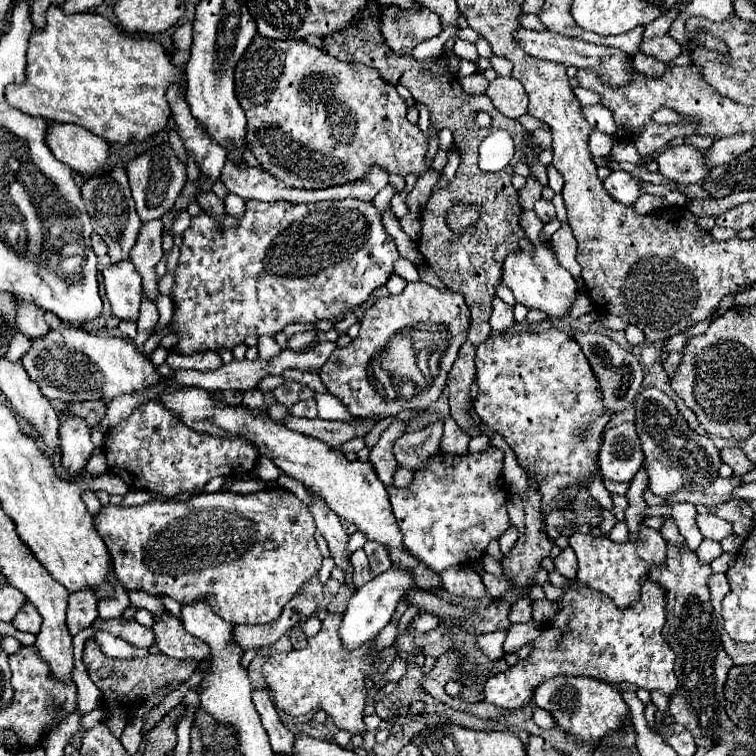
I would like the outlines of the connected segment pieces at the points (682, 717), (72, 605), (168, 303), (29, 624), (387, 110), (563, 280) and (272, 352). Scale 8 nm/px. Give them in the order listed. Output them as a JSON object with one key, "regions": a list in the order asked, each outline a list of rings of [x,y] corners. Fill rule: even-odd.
{"regions":[[[[667,544],[665,568],[653,568],[649,574],[649,578],[665,590],[667,622],[663,628],[663,638],[669,642],[677,656],[675,676],[679,686],[669,698],[669,708],[665,714],[671,716],[671,724],[681,724],[693,734],[697,748],[713,748],[723,732],[731,732],[735,728],[735,724],[725,714],[723,698],[723,684],[727,680],[729,668],[733,666],[733,660],[725,654],[717,632],[717,620],[709,600],[711,574],[713,570],[709,566],[701,566],[693,550],[681,552],[671,544]]],[[[89,590],[85,594],[69,594],[69,608],[67,608],[67,626],[71,636],[77,636],[83,628],[91,626],[99,618],[95,610],[93,594]]],[[[159,293],[159,296],[157,296],[156,306],[159,312],[159,320],[154,328],[154,333],[163,329],[173,317],[172,300],[169,296]]],[[[27,602],[25,610],[21,610],[21,614],[17,614],[17,618],[13,620],[13,626],[15,626],[17,630],[21,630],[21,632],[37,634],[39,628],[41,628],[41,616],[39,616],[37,608]]],[[[255,36],[237,62],[235,94],[247,114],[247,134],[253,156],[259,160],[265,172],[287,186],[311,190],[357,182],[375,166],[383,168],[387,174],[401,174],[403,178],[409,174],[421,176],[429,170],[431,162],[427,160],[427,138],[405,118],[407,106],[397,94],[395,86],[385,82],[377,70],[363,64],[339,62],[327,52],[309,46],[305,40],[269,40]],[[317,86],[321,88],[323,98],[317,96]],[[307,96],[317,96],[319,102],[307,100]]],[[[523,210],[519,224],[521,224],[525,236],[529,238],[529,242],[535,246],[535,250],[533,252],[521,250],[521,252],[513,252],[507,256],[507,260],[503,264],[503,284],[513,292],[517,304],[523,304],[529,310],[533,310],[533,308],[541,310],[549,318],[565,318],[569,314],[569,308],[575,302],[577,284],[575,284],[573,276],[565,268],[559,266],[557,258],[549,250],[549,244],[539,240],[539,232],[541,232],[543,224],[537,218],[537,214],[533,210]]],[[[259,336],[257,346],[259,346],[259,358],[261,360],[269,360],[281,352],[281,346],[275,342],[273,336]]]]}

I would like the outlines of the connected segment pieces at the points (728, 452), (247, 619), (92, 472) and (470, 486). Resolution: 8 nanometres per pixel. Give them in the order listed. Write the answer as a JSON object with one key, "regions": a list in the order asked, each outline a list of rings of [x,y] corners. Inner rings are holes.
{"regions":[[[[723,448],[721,460],[729,464],[737,476],[743,476],[755,468],[755,464],[741,452],[741,448]]],[[[267,488],[261,492],[253,492],[253,494],[231,494],[231,492],[213,492],[213,494],[197,494],[185,502],[147,502],[143,506],[101,506],[101,510],[93,516],[93,526],[97,530],[97,534],[101,536],[101,540],[107,544],[107,550],[111,554],[111,558],[115,560],[115,574],[119,584],[125,590],[143,590],[149,594],[163,594],[169,596],[173,600],[177,600],[179,604],[193,604],[197,600],[207,602],[213,612],[217,616],[221,616],[223,620],[227,620],[229,624],[269,624],[273,620],[277,620],[281,616],[283,606],[297,594],[297,590],[319,572],[323,556],[315,544],[315,522],[311,512],[307,510],[307,506],[293,496],[291,492],[283,490],[283,488]]],[[[97,448],[97,450],[95,450],[95,454],[93,454],[93,458],[89,460],[89,466],[87,466],[85,470],[87,470],[87,474],[89,474],[89,476],[101,476],[101,474],[105,474],[105,472],[107,472],[105,454],[103,454],[103,450],[101,450],[101,448]]],[[[491,444],[477,454],[457,456],[437,452],[413,472],[413,480],[407,488],[387,486],[409,554],[421,558],[421,562],[433,566],[437,572],[443,572],[447,566],[475,562],[483,556],[487,544],[511,526],[503,458],[503,450]]]]}

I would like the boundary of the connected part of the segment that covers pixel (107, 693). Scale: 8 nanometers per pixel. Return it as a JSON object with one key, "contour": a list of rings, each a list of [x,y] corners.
{"contour":[[[89,638],[85,642],[85,650],[83,650],[83,664],[87,668],[87,674],[89,678],[93,680],[93,684],[101,690],[101,708],[107,712],[105,720],[105,726],[115,734],[115,738],[121,738],[125,726],[131,722],[129,718],[133,714],[127,714],[127,708],[133,712],[137,710],[145,698],[157,694],[157,690],[173,684],[173,682],[185,682],[191,678],[191,674],[195,672],[197,664],[191,662],[191,660],[173,660],[165,654],[149,654],[145,658],[109,658],[101,652],[99,644]]]}

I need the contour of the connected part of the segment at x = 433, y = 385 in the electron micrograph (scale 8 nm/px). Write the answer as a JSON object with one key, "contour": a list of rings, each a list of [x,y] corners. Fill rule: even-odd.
{"contour":[[[411,282],[401,294],[379,298],[359,322],[361,330],[347,348],[335,348],[321,368],[321,380],[327,390],[337,396],[345,408],[357,418],[383,420],[403,410],[423,410],[431,406],[443,392],[447,374],[463,346],[469,330],[469,308],[463,296],[451,288],[439,290],[425,282]]]}

